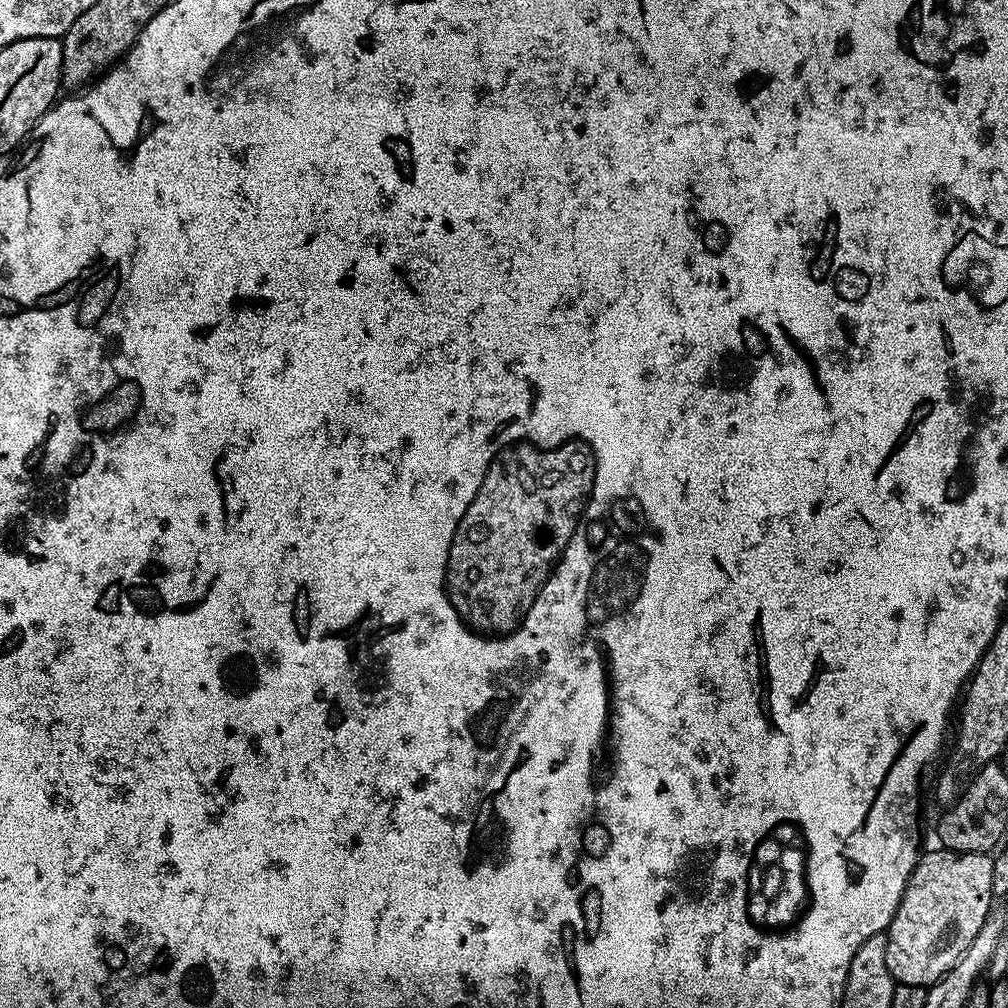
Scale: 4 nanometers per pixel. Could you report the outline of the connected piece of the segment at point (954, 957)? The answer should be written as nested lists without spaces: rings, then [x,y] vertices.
[[[925,851],[917,860],[908,879],[902,902],[886,929],[886,966],[896,984],[922,984],[931,986],[942,979],[966,954],[970,942],[982,930],[988,913],[993,911],[991,894],[991,855],[982,852],[940,852]]]

